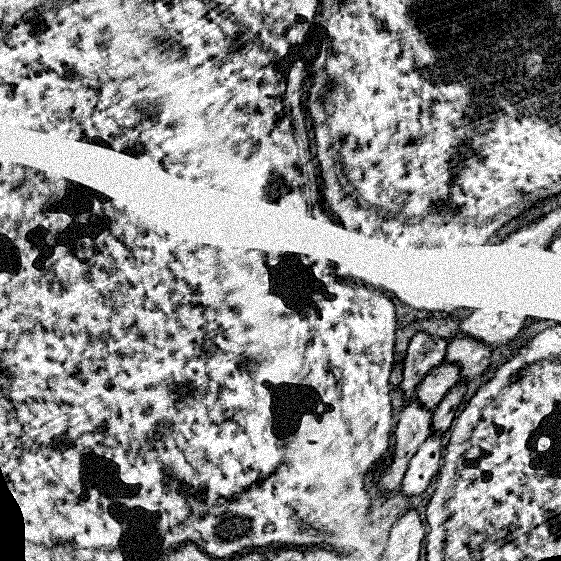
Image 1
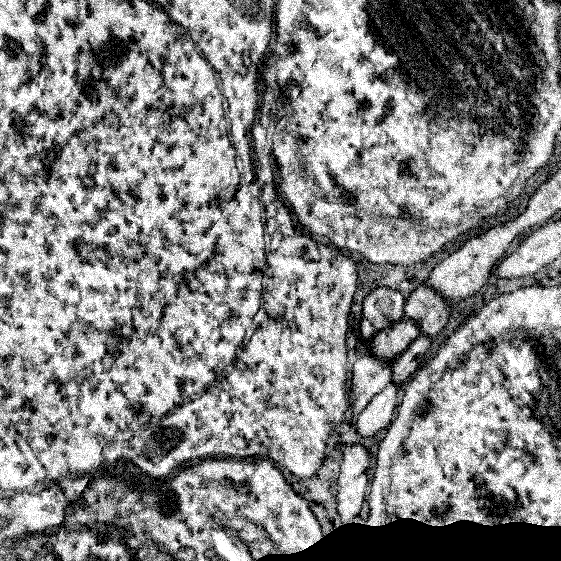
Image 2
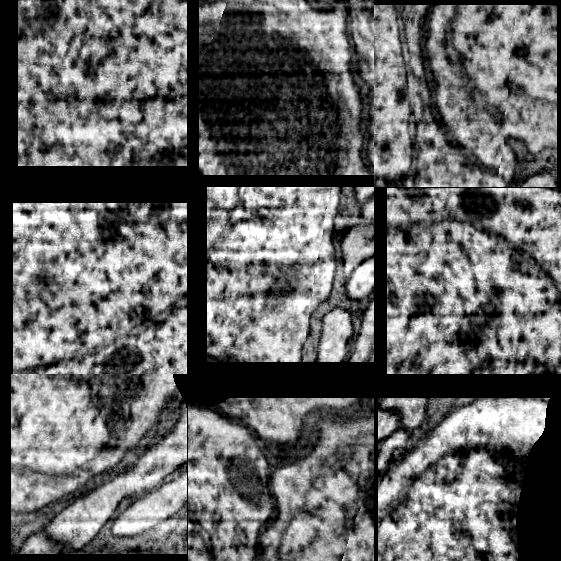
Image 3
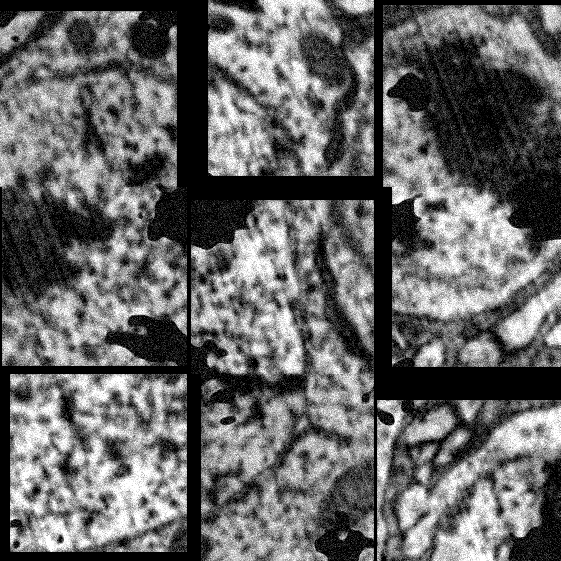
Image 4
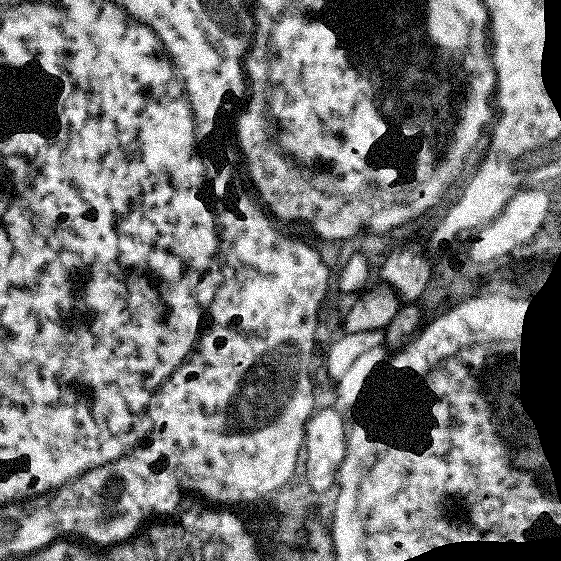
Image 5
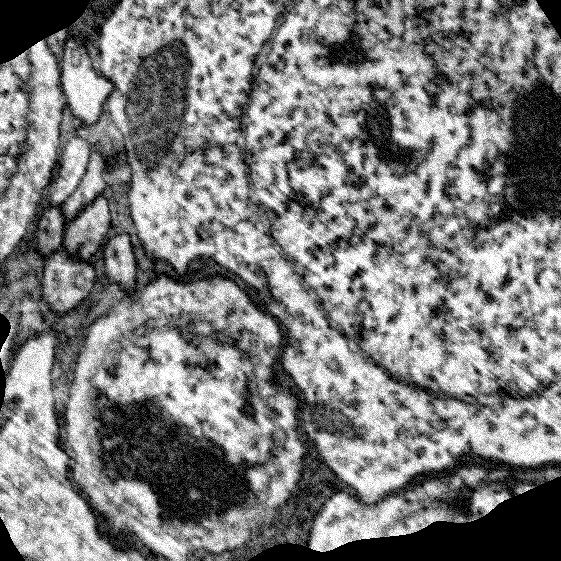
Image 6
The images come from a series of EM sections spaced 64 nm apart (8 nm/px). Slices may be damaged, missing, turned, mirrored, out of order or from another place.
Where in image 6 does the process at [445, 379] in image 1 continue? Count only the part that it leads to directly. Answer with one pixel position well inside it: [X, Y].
[84, 232]

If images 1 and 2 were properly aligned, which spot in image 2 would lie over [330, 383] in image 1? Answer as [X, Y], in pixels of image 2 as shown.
[283, 333]

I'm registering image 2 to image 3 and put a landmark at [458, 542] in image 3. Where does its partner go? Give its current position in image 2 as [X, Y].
[496, 437]

